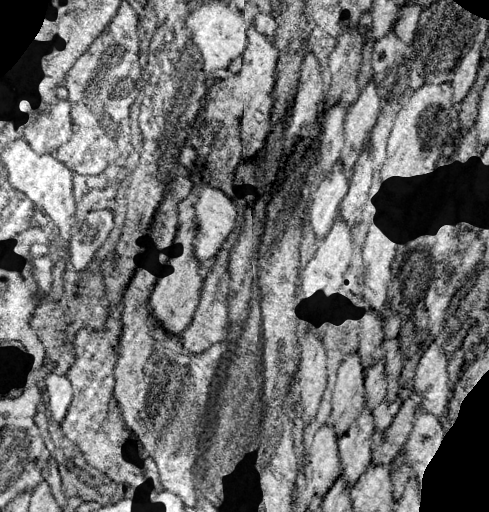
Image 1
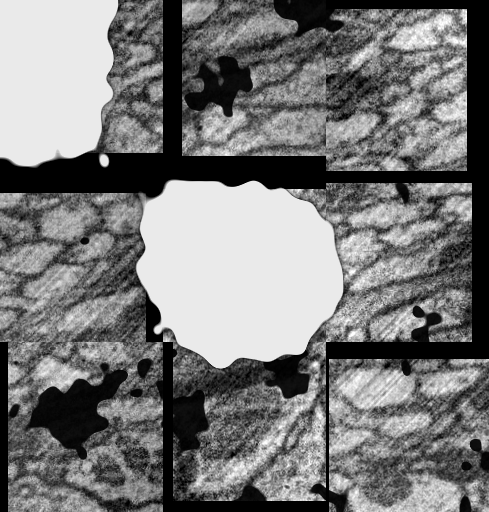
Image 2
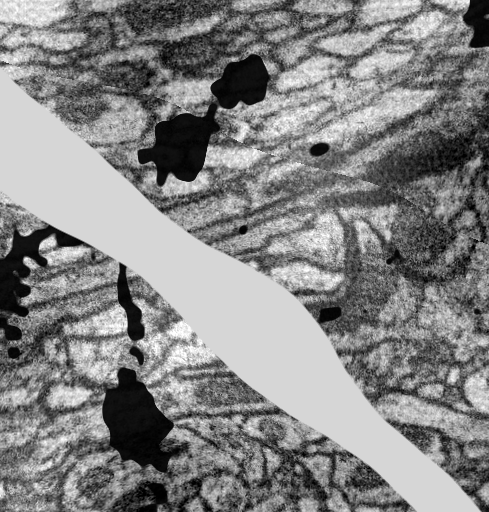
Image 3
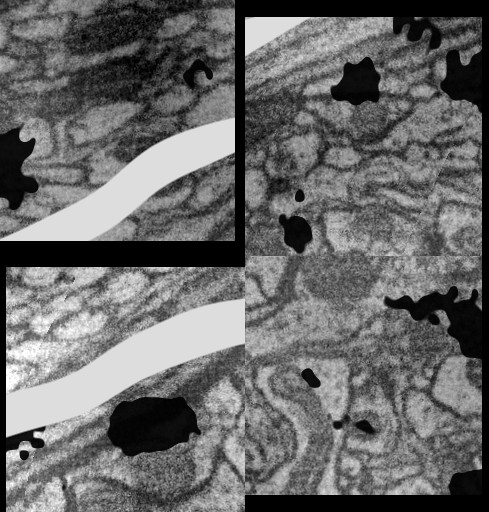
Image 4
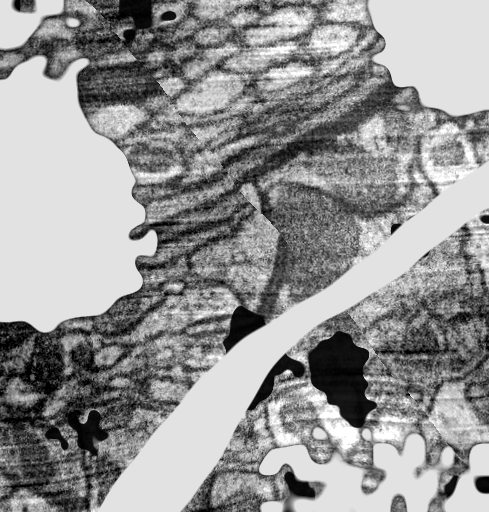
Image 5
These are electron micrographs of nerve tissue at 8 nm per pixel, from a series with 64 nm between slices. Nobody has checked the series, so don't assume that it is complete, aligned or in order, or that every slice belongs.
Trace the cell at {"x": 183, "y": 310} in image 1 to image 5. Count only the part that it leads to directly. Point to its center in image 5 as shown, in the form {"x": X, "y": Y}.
{"x": 197, "y": 304}

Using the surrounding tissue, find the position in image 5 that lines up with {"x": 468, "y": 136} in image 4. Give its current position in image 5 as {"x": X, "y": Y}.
{"x": 201, "y": 365}

